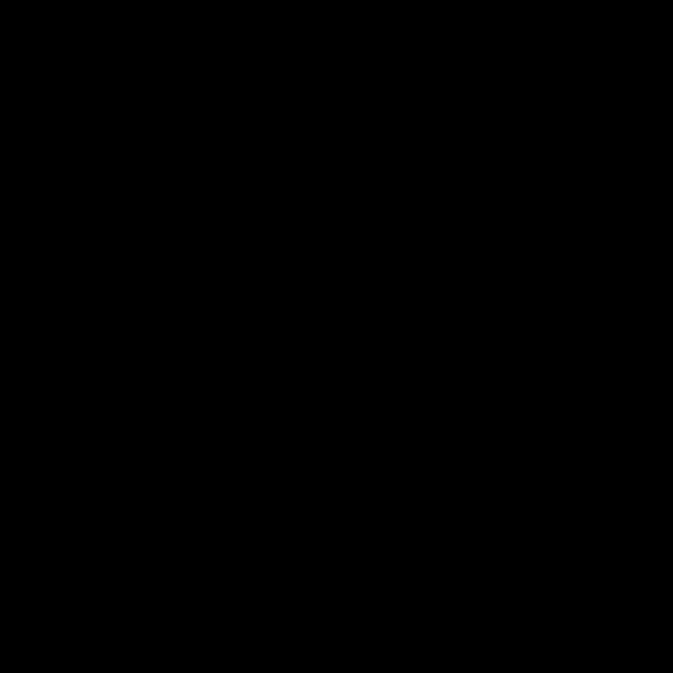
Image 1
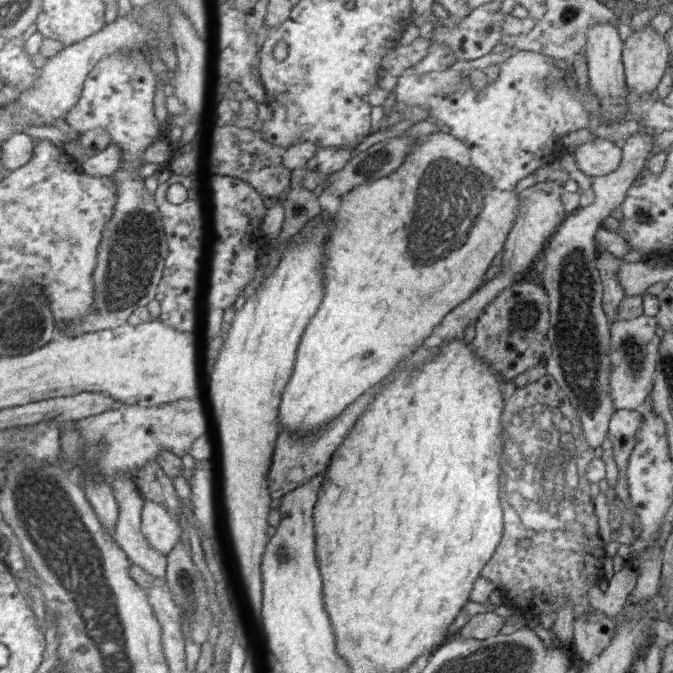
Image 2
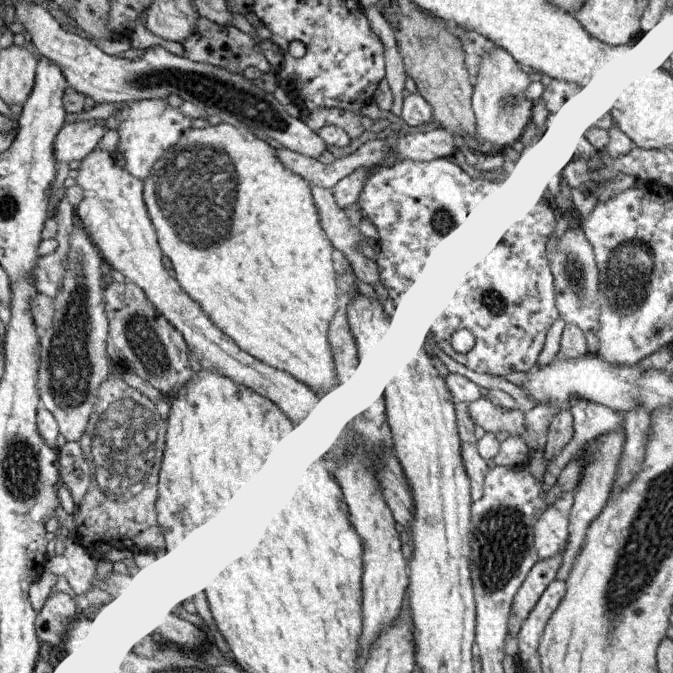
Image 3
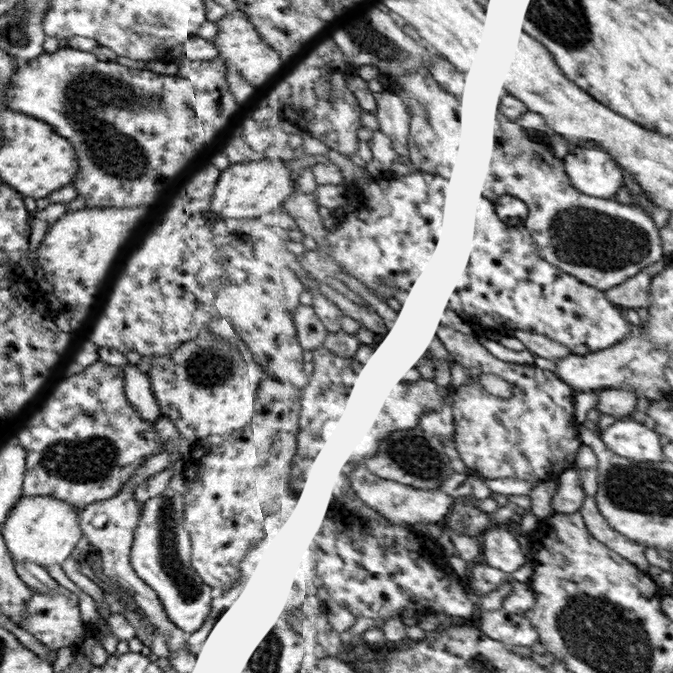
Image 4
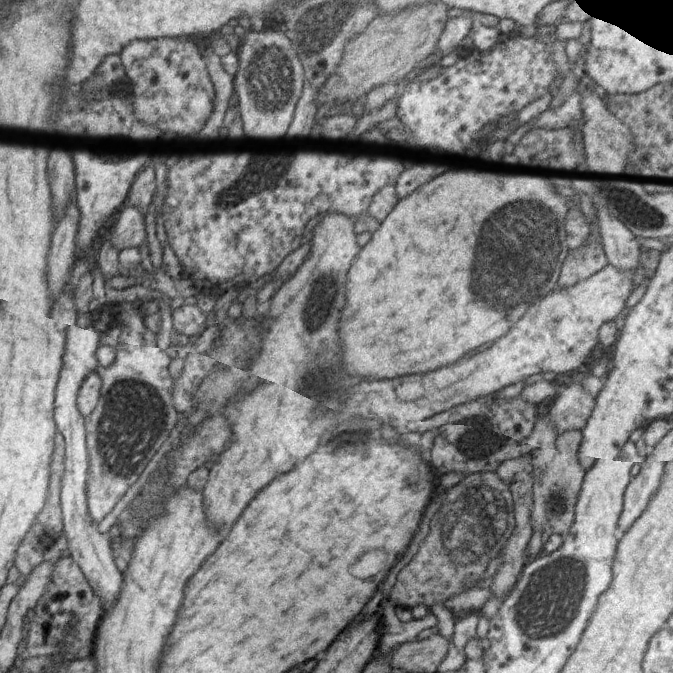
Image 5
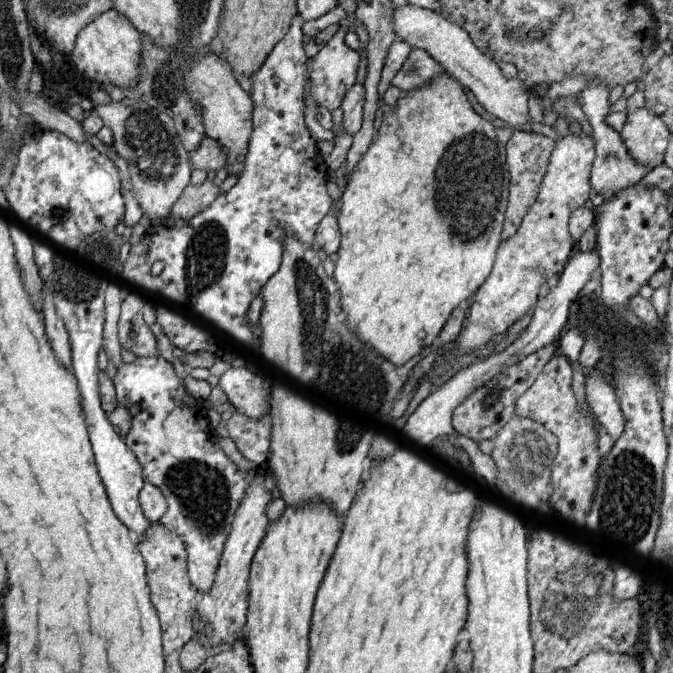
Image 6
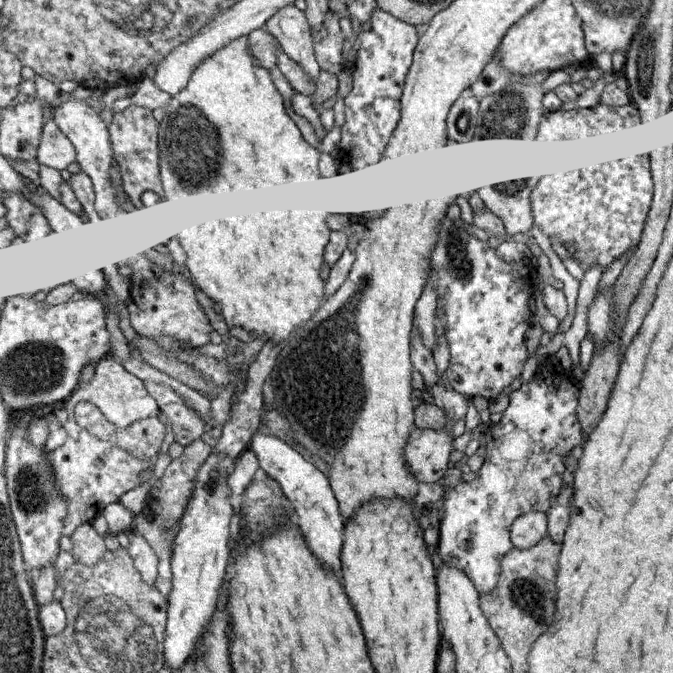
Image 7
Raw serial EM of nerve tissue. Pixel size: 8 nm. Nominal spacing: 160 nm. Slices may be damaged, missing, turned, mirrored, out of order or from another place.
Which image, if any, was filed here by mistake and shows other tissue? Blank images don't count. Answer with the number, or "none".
4

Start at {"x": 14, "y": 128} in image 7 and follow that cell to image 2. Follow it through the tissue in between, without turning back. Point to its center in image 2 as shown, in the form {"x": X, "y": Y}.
{"x": 647, "y": 56}

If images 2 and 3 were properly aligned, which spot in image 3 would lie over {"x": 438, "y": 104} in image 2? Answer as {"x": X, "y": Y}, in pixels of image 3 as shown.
{"x": 221, "y": 101}

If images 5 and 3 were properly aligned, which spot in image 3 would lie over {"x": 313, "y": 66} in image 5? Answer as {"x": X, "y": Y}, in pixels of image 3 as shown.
{"x": 473, "y": 80}

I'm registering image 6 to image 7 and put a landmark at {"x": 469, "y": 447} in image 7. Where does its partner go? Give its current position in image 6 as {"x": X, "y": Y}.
{"x": 220, "y": 405}

